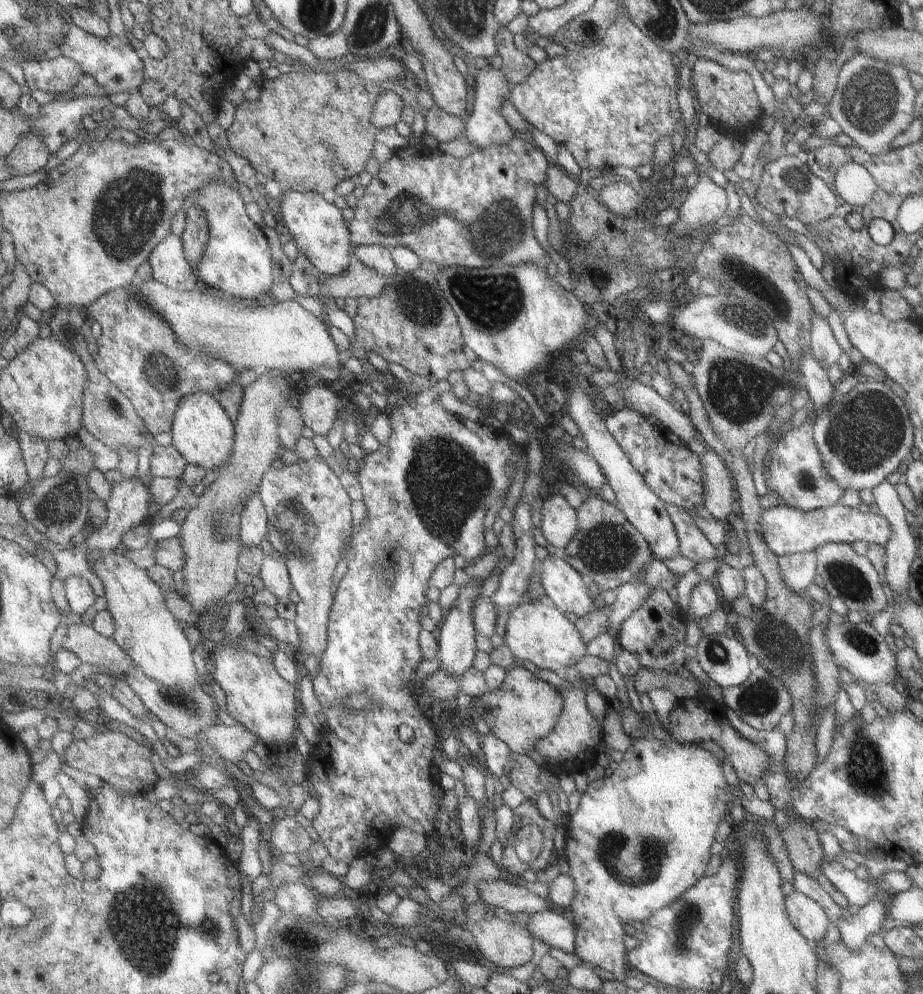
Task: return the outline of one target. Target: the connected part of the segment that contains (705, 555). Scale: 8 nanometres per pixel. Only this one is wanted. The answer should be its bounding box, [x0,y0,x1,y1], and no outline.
[667,504,718,564]

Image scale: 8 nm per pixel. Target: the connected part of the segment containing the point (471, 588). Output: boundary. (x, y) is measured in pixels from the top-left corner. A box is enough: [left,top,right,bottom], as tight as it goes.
[437,578,484,679]

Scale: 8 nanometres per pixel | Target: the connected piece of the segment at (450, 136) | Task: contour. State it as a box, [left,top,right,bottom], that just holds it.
[424,106,467,143]

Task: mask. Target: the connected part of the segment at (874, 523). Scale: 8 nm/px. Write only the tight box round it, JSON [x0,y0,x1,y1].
[759,503,891,558]

